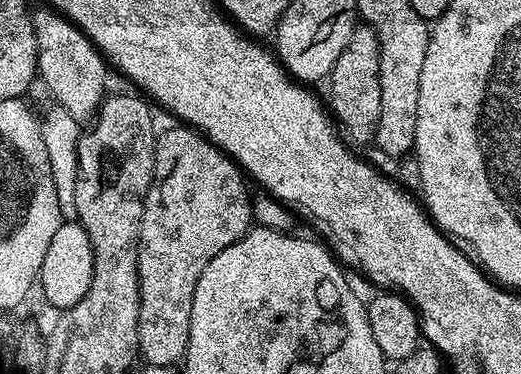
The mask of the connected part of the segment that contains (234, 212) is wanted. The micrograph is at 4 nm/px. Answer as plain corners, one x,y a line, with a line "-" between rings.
189,126
163,131
157,138
153,181
145,196
141,219
141,242
137,245
139,266
139,334
138,349
177,348
183,350
191,330
191,302
195,302
195,286
207,262
222,250
239,242
254,223
251,192
245,189
242,169
216,144
206,140

